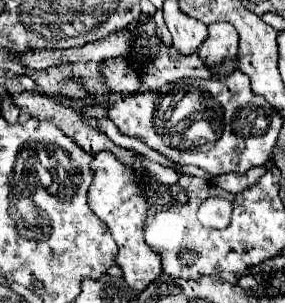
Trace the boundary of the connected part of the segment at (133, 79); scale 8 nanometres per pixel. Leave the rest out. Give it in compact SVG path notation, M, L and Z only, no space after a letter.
M125 57L109 59L101 65L105 75L105 85L113 93L137 93L139 91L139 75L131 69L131 61Z

